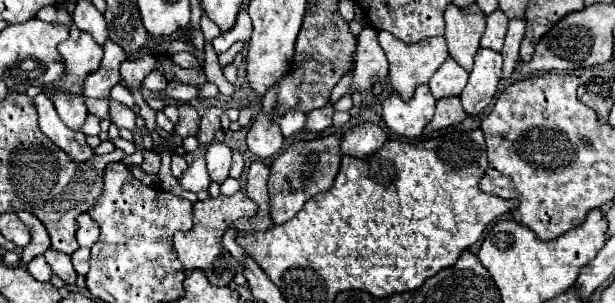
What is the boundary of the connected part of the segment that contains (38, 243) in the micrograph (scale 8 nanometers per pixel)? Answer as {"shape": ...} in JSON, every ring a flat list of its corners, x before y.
{"shape":[[19,211,17,215,31,231,31,243,23,247,23,253,45,253,51,247,51,241,47,237,47,229,43,227,43,223,27,211]]}

